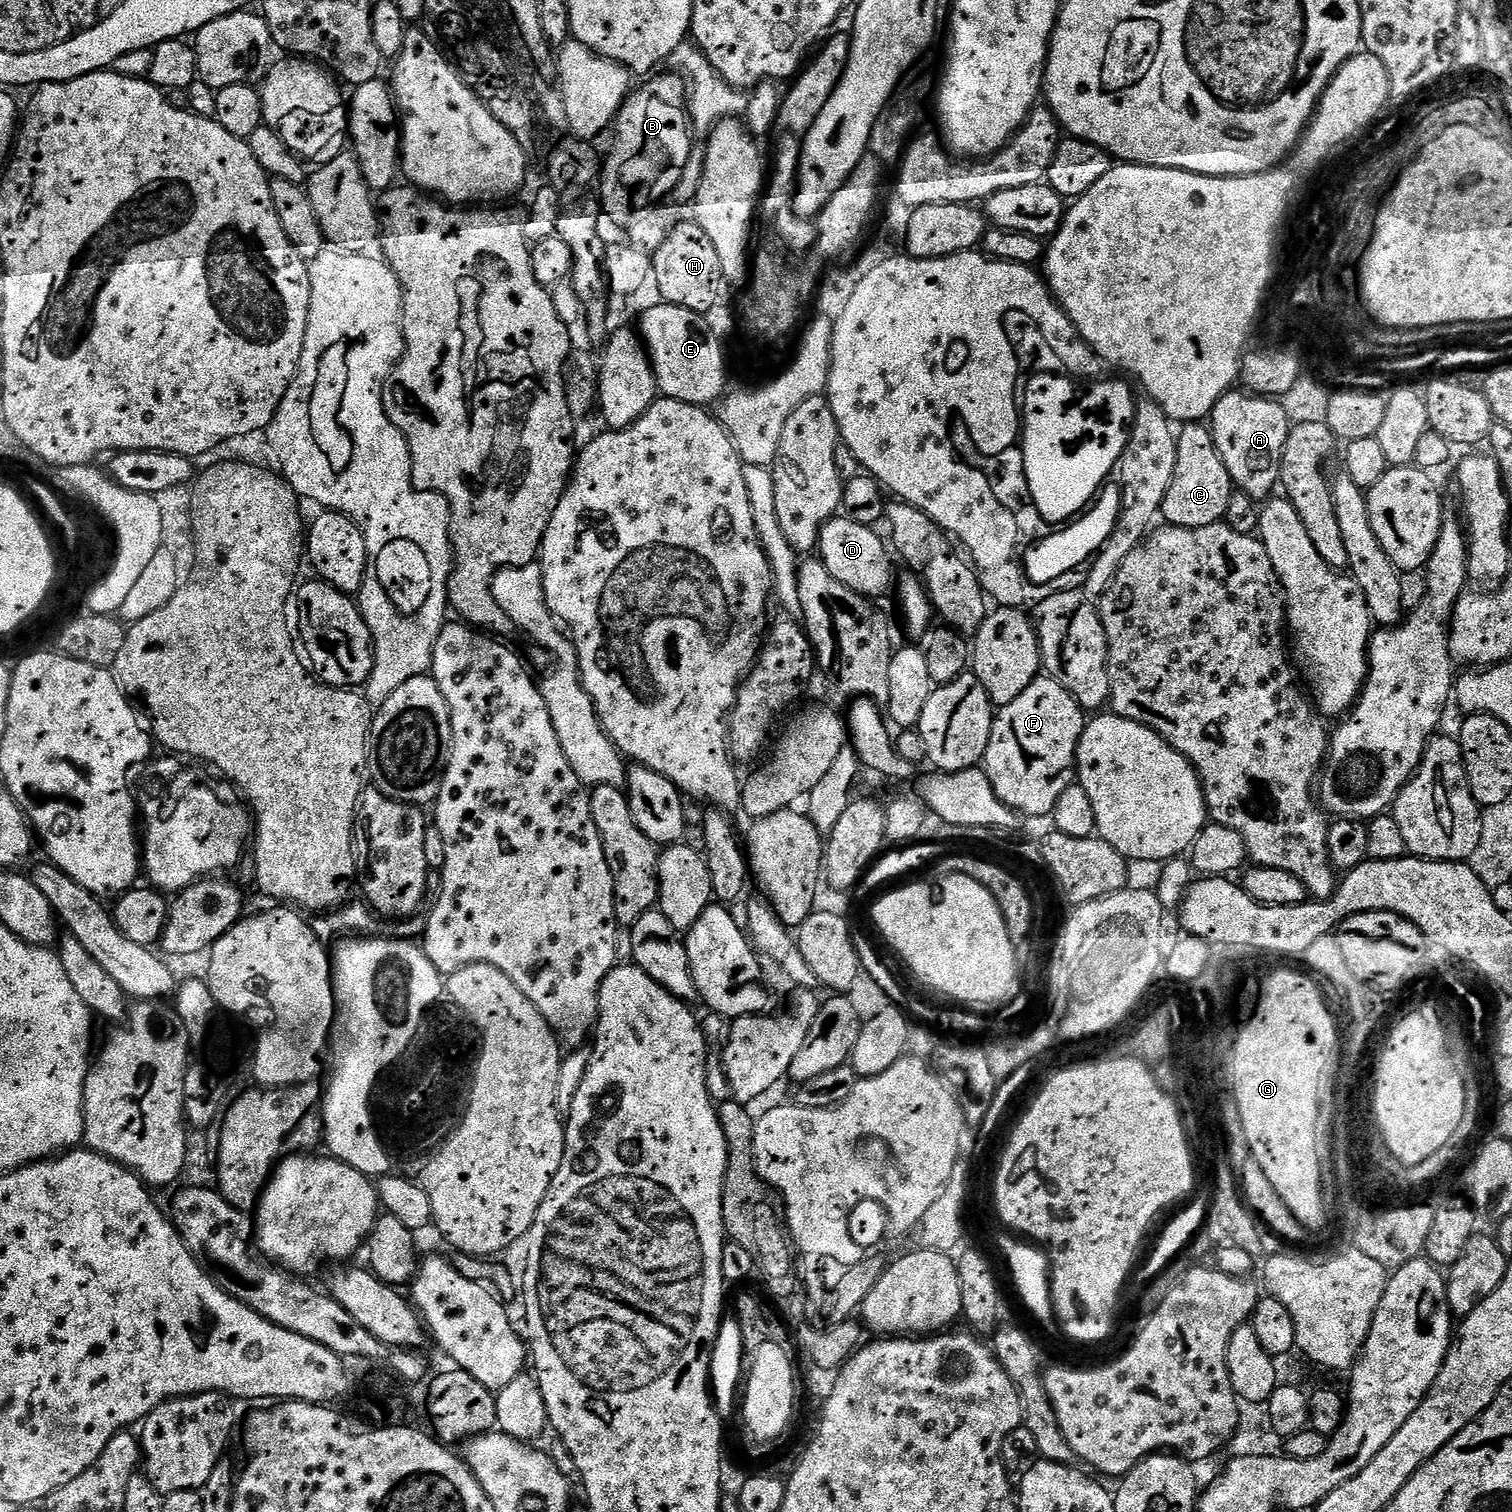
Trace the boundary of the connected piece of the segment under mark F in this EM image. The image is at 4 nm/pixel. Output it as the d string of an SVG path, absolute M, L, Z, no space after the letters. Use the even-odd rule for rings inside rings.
M1041 674L1014 698L1014 702L1003 705L995 713L990 730L990 742L984 751L982 767L990 778L994 792L1003 804L1013 808L1021 817L1044 816L1052 814L1062 792L1074 784L1076 770L1076 751L1084 733L1086 723L1085 709L1080 707L1068 691L1055 678Z

